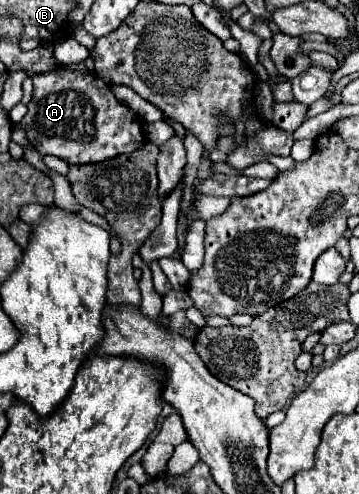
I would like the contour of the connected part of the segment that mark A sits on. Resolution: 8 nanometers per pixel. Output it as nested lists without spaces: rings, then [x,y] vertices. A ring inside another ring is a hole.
[[[56,67],[52,73],[32,79],[34,97],[20,125],[42,155],[50,153],[62,157],[66,163],[96,163],[120,153],[132,153],[146,143],[142,117],[120,103],[100,77],[92,73],[68,73]],[[88,113],[92,113],[92,117],[88,117]]]

